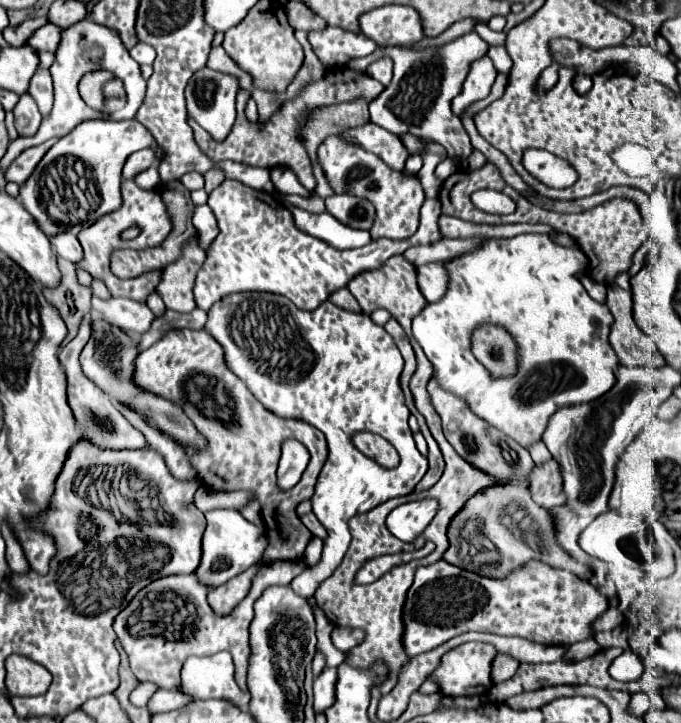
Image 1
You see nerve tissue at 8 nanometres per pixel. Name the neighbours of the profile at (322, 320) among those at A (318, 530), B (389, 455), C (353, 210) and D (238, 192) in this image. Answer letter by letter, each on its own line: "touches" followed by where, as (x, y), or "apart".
A: touches (321, 523)
B: touches (370, 457)
C: apart
D: touches (271, 293)

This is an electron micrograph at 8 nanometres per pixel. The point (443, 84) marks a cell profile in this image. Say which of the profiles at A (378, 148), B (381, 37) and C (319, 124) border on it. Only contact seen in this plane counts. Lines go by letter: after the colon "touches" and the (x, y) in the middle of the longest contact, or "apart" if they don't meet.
A: touches (384, 128)
B: touches (398, 46)
C: touches (369, 110)

